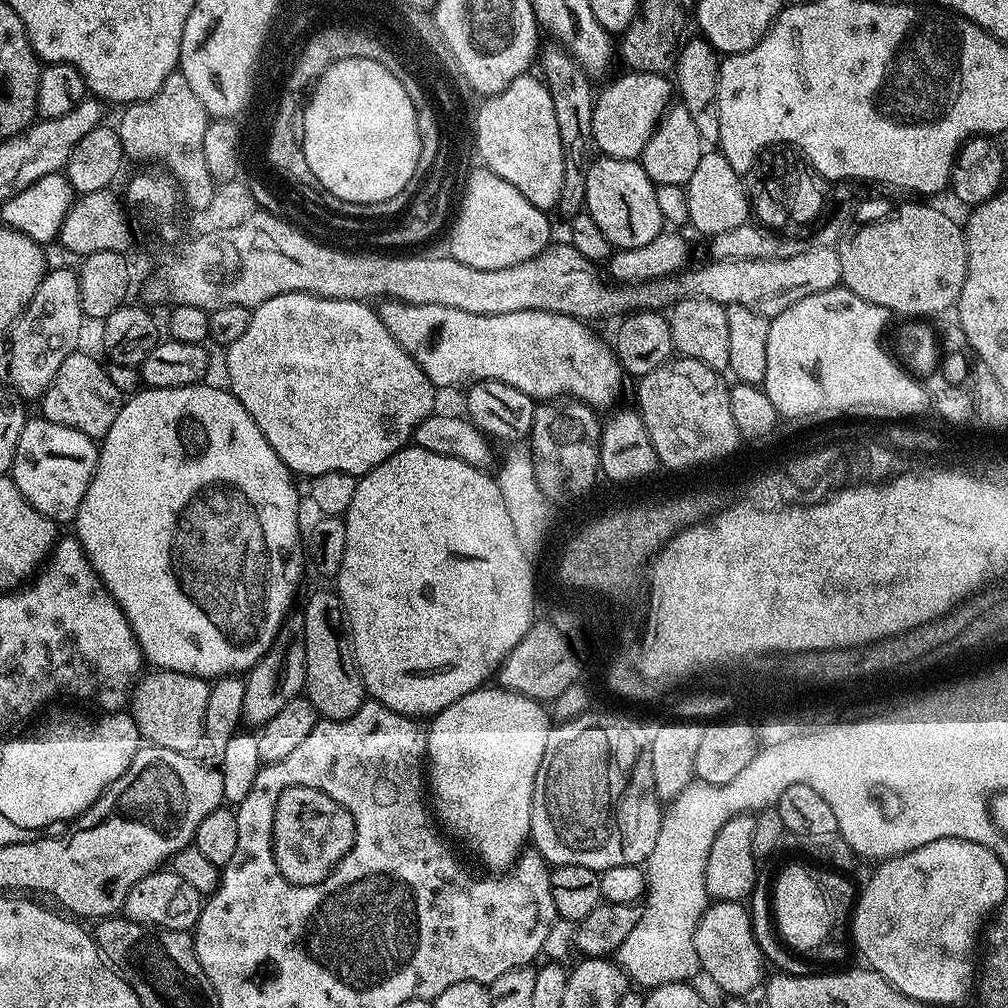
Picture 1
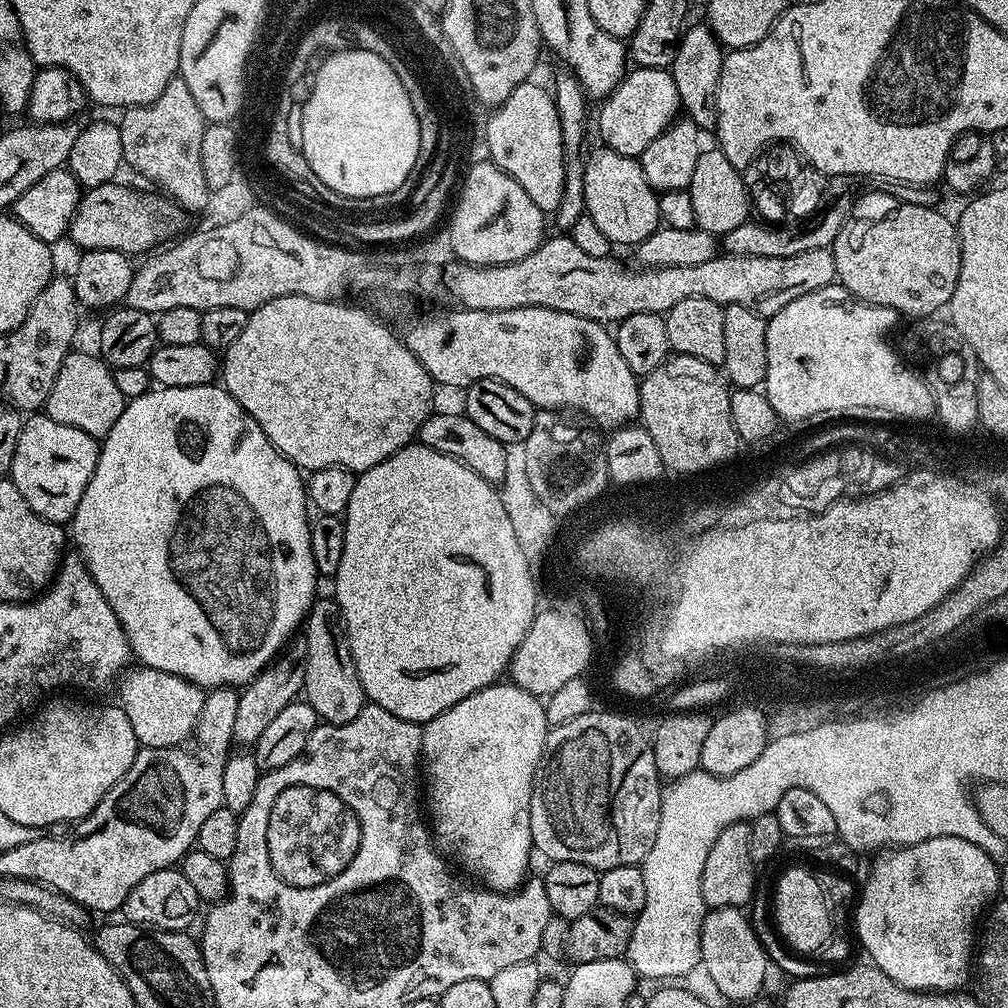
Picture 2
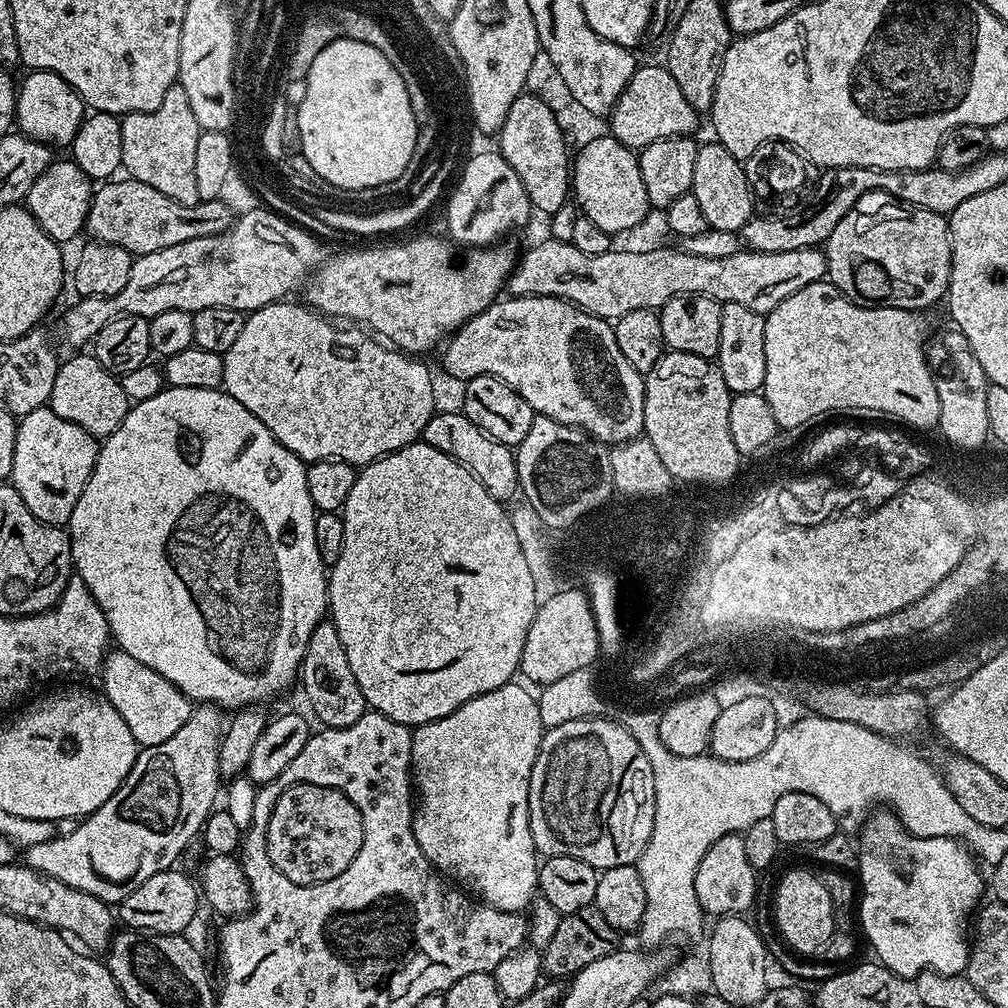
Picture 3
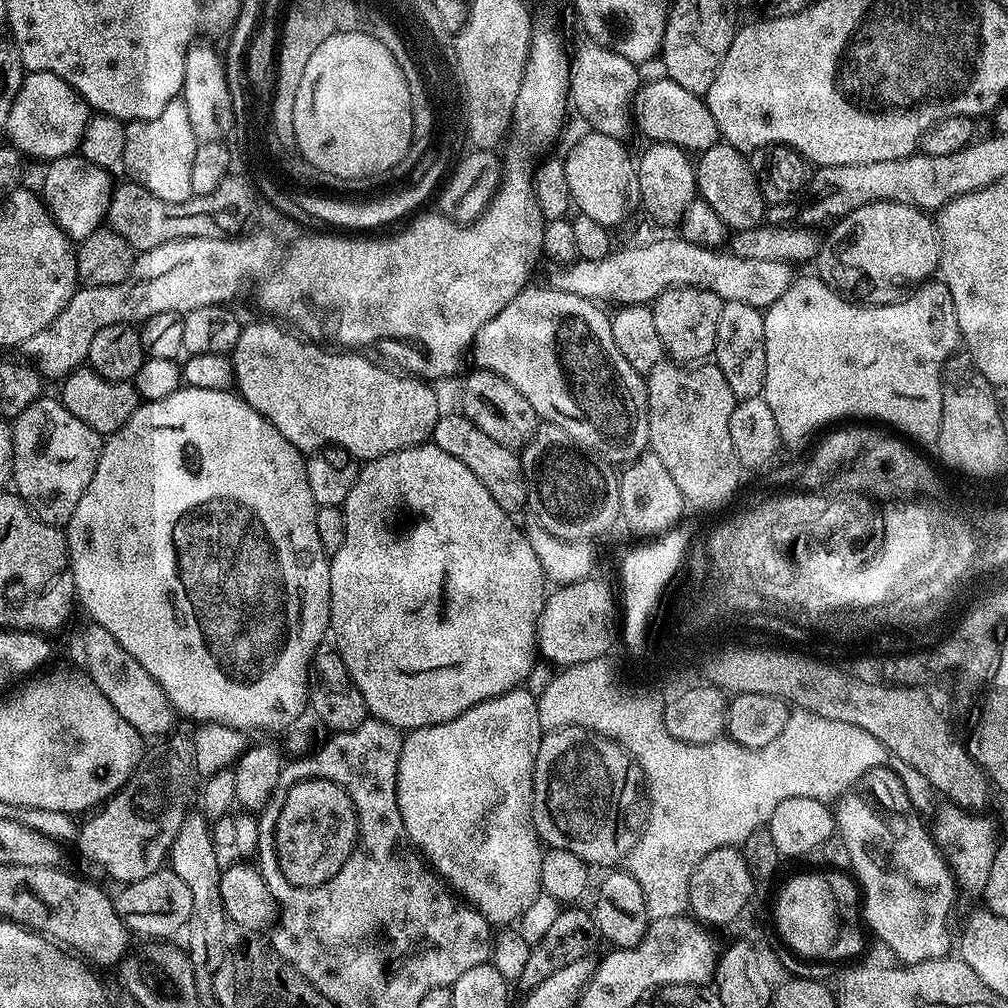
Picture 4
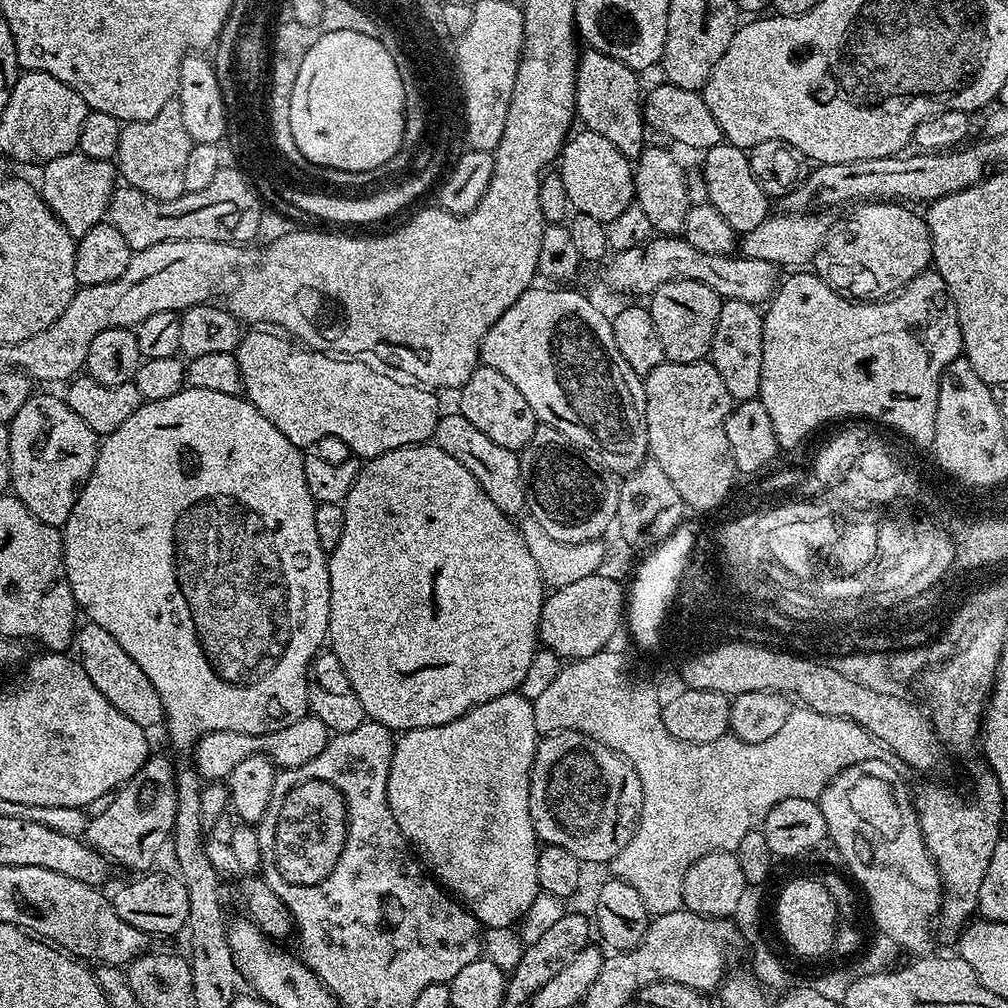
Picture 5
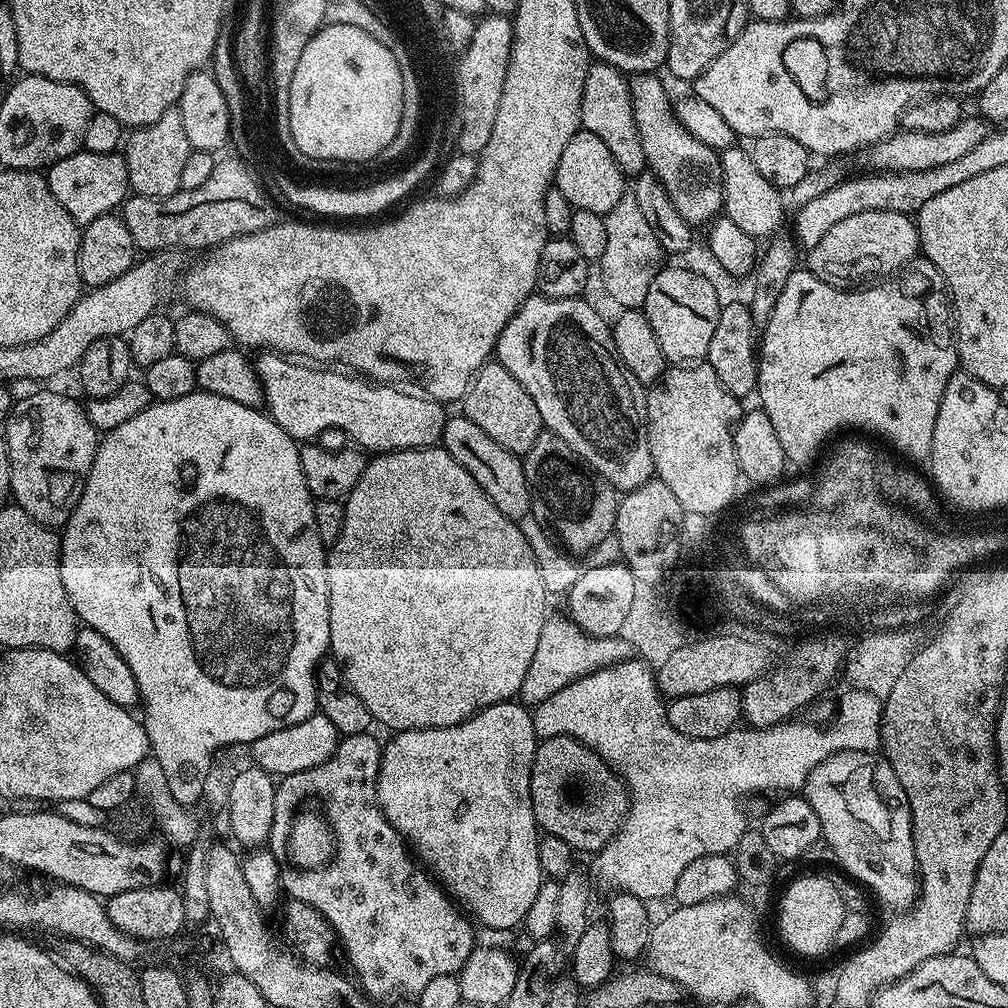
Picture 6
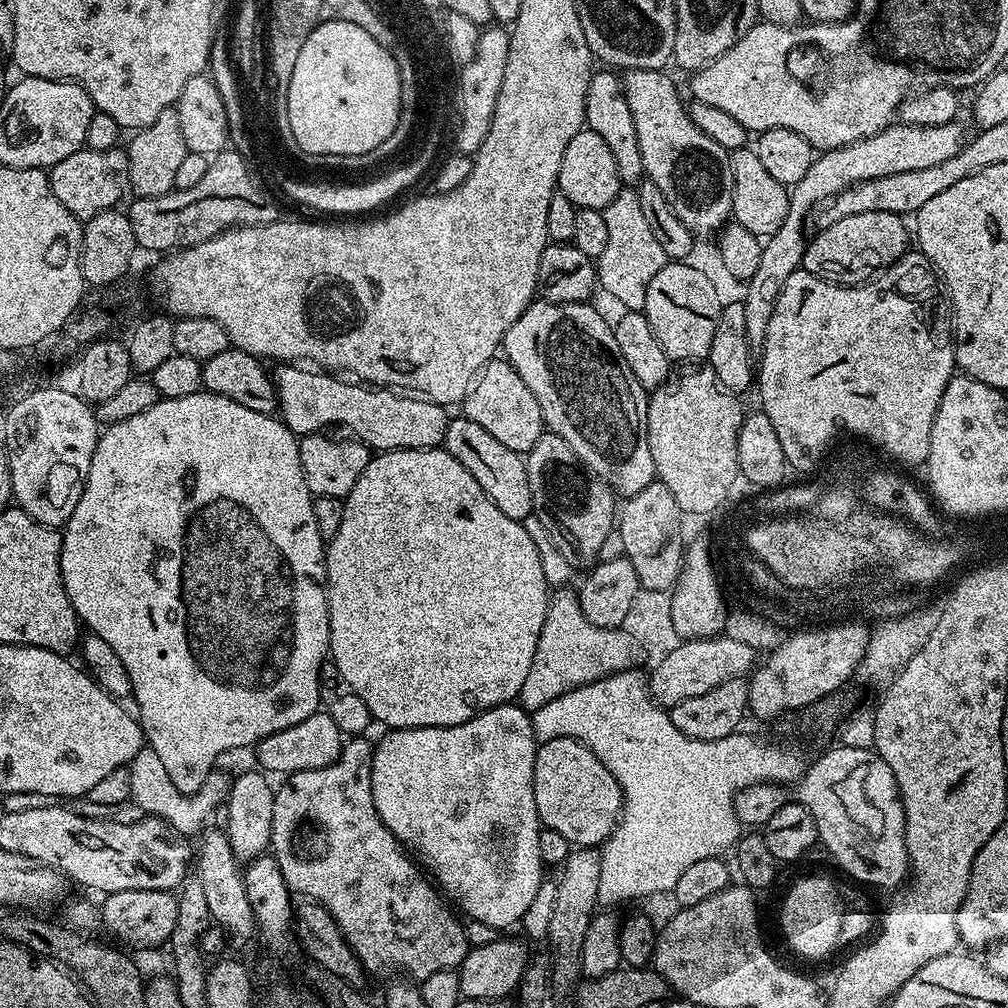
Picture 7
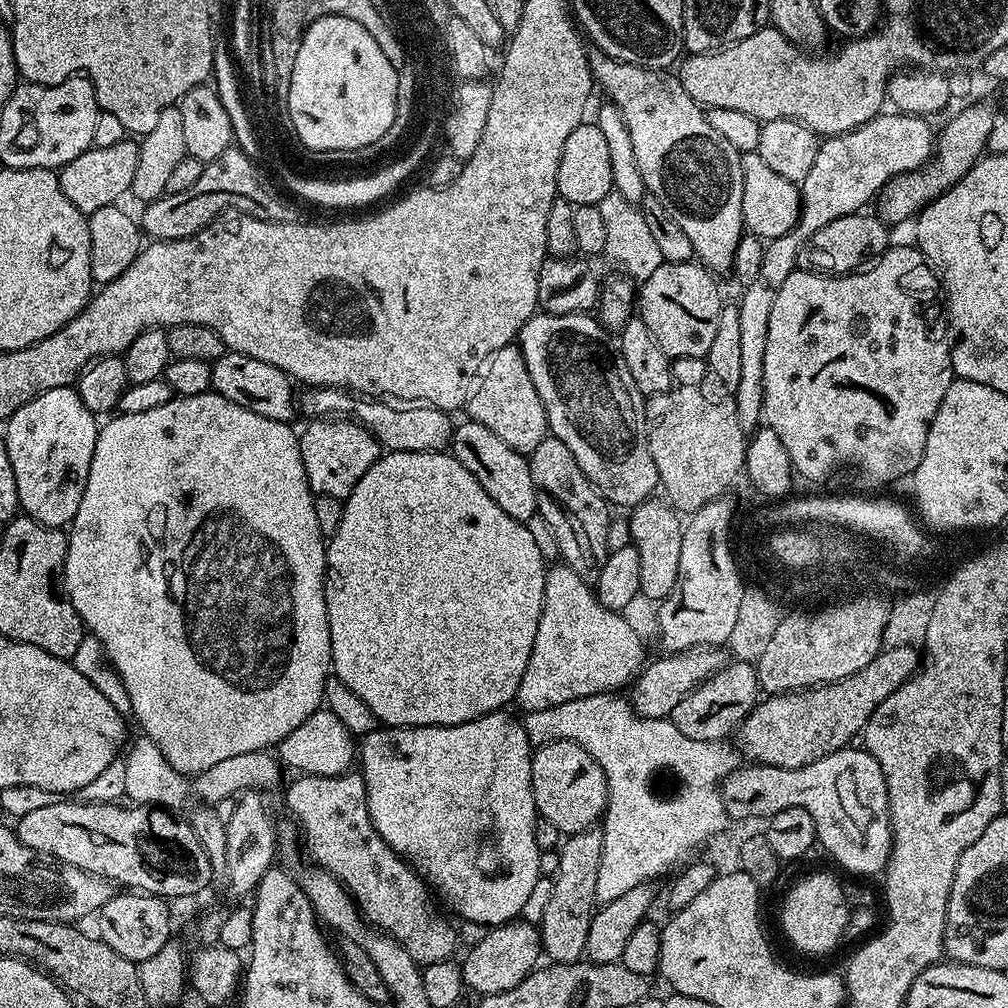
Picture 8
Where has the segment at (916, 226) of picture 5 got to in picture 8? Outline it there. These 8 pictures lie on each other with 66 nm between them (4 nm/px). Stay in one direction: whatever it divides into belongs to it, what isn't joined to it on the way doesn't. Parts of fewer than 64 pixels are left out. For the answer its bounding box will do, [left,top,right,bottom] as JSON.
[797,212,889,276]

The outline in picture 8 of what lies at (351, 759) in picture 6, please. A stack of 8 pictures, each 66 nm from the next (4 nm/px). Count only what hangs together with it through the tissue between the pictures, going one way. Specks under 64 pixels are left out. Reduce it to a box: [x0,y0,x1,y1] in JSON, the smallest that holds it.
[284,770,458,964]

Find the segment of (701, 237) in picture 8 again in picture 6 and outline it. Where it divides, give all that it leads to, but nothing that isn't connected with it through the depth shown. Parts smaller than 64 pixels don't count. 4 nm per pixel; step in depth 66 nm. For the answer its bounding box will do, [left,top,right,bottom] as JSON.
[631,74,724,226]

